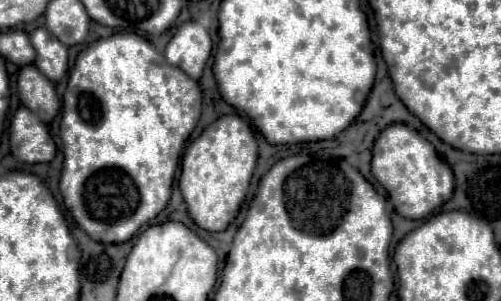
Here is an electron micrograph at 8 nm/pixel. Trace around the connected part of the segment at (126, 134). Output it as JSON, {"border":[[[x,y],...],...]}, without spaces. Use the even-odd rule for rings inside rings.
{"border":[[[113,33],[111,37],[105,39],[97,39],[95,43],[91,43],[87,49],[83,49],[75,61],[75,67],[69,73],[67,79],[67,91],[63,95],[63,119],[61,119],[61,139],[63,139],[63,173],[61,173],[61,181],[59,181],[59,189],[63,195],[63,203],[69,209],[69,213],[73,215],[73,219],[77,221],[77,225],[95,241],[99,243],[125,243],[129,241],[139,227],[147,225],[171,199],[171,185],[173,185],[173,177],[177,171],[177,165],[187,143],[187,137],[191,135],[191,131],[195,129],[197,121],[201,115],[201,89],[199,83],[191,77],[187,77],[187,73],[183,73],[179,67],[167,63],[167,59],[153,49],[153,45],[143,39],[137,33]]]}

